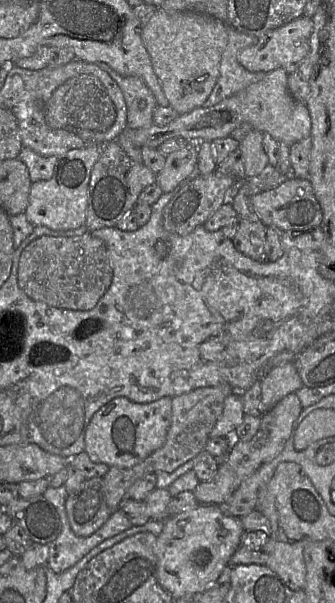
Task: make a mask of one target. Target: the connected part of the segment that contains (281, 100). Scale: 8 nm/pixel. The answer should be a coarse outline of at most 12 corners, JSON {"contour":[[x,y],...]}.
{"contour":[[283,69],[165,126],[125,128],[139,147],[225,138],[243,123],[291,146],[311,136]]}

